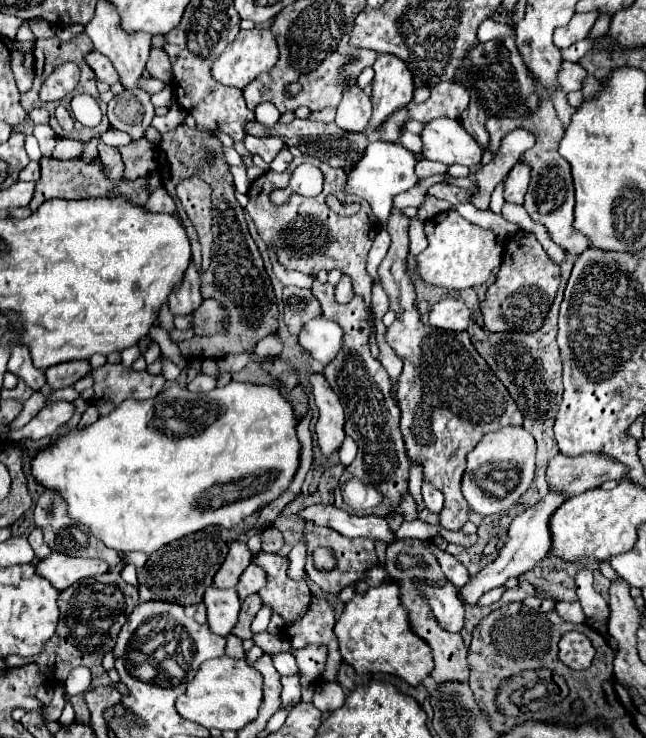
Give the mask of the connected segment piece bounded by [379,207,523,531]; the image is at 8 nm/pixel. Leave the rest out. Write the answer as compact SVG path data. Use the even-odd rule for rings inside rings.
M393 207L385 229L391 237L391 247L387 251L387 257L379 265L379 277L381 277L383 289L387 291L391 299L391 311L395 311L397 315L395 323L387 327L385 339L389 347L403 361L403 373L399 377L399 391L397 391L399 407L401 407L401 433L403 433L409 455L423 467L423 475L445 495L445 505L439 513L441 525L445 529L459 531L459 527L463 527L469 521L469 505L461 493L461 477L465 471L467 453L475 449L475 445L487 431L499 431L501 427L507 427L507 425L523 425L523 413L517 409L509 391L497 379L497 375L489 369L485 359L475 351L467 331L459 331L459 333L439 331L419 321L419 313L413 305L415 301L413 281L409 279L407 265L405 265L405 259L409 253L409 235L407 235L409 217L405 217L397 207Z

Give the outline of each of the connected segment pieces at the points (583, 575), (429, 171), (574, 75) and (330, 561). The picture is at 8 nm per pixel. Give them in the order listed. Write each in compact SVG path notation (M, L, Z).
M581 569L577 573L577 595L579 595L579 603L583 607L583 613L587 617L601 619L601 621L609 619L607 601L593 589L593 573L591 573L591 569Z
M421 159L419 165L415 165L415 173L417 173L419 179L433 177L433 175L443 175L443 173L447 173L447 165L437 163L437 161L429 161L429 159Z
M565 61L565 63L563 63L563 69L561 69L561 73L559 73L559 83L561 83L561 87L563 87L565 93L569 93L569 91L579 91L579 89L583 89L585 77L587 77L585 71L581 71L577 63Z
M318 547L311 553L313 557L313 563L318 569L335 569L337 561L335 561L335 553L331 553L331 549L325 547Z

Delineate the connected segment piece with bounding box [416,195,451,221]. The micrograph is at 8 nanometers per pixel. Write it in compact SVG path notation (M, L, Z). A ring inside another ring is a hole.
M427 195L425 203L418 208L416 217L421 219L421 221L427 221L427 219L431 219L433 215L437 215L437 213L441 213L441 211L449 209L449 207L451 207L451 205L447 205L445 201L441 201L441 199L435 199L435 197Z

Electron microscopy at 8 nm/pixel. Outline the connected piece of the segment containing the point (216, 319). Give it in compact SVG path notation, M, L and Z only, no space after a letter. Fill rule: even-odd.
M205 299L193 315L193 331L195 335L213 335L223 329L225 309L211 299Z

